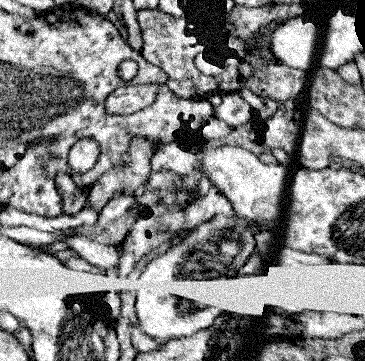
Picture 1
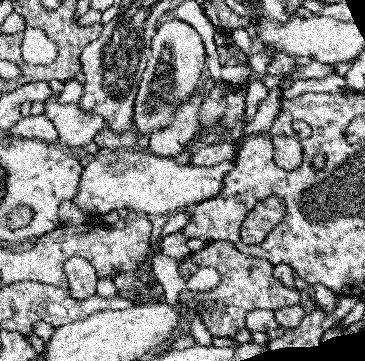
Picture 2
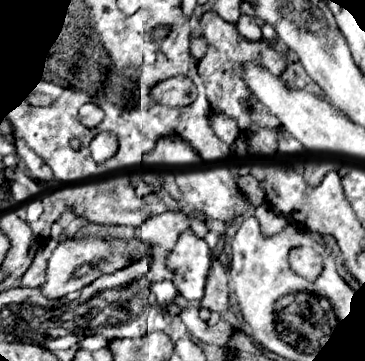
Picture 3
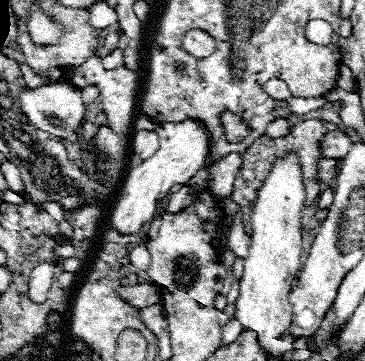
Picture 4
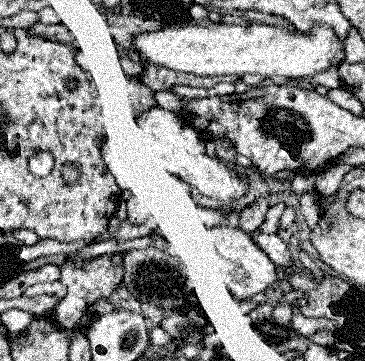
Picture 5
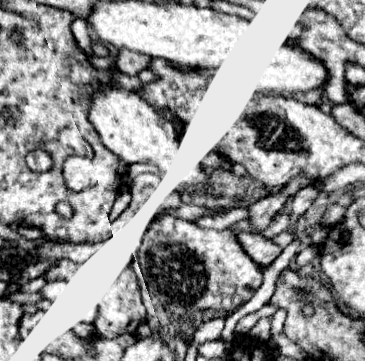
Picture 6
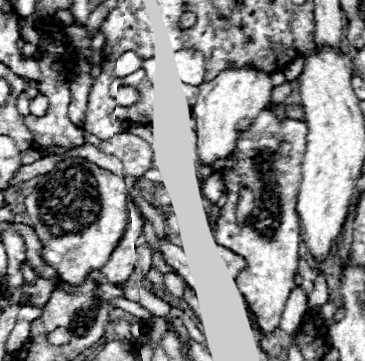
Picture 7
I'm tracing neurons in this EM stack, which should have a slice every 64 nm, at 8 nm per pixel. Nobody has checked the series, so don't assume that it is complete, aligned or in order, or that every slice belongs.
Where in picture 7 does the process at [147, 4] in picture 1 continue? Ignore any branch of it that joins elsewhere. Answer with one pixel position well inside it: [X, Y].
[359, 86]

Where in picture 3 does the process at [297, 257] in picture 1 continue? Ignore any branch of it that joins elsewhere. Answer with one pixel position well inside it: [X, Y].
[216, 297]

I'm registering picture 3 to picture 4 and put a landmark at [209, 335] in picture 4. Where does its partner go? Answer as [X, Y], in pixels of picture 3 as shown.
[327, 183]

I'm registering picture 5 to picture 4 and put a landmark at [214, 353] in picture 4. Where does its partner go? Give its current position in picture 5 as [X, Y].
[363, 114]

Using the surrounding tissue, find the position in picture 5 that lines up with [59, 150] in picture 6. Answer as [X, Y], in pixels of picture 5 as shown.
[54, 153]

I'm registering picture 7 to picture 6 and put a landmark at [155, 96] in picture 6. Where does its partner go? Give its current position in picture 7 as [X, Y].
[263, 137]

